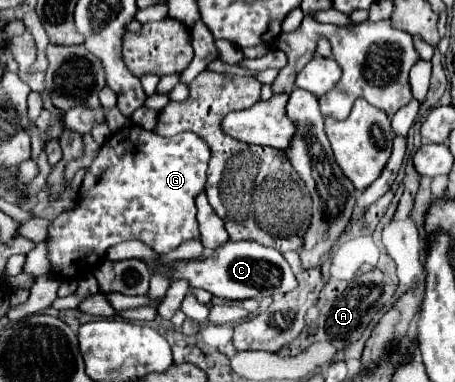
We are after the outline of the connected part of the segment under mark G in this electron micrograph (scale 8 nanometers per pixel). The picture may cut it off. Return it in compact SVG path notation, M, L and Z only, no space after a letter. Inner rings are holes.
M129 125L105 141L87 169L79 203L63 211L47 233L51 271L65 279L81 279L117 243L139 239L155 253L169 253L187 239L199 239L195 197L205 187L207 143L195 133L163 139L139 125Z

